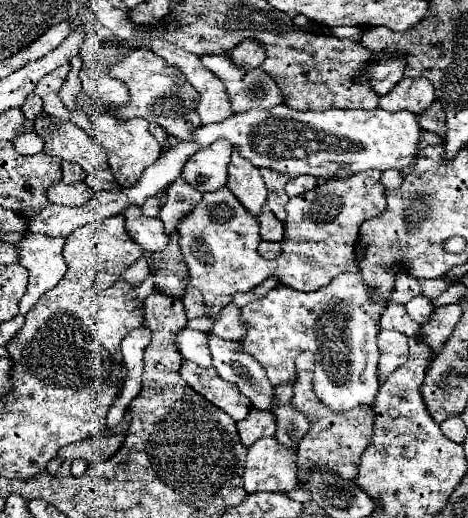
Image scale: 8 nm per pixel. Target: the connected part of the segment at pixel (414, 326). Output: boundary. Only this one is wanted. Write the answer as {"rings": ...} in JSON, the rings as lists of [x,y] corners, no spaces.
{"rings":[[[389,303],[385,313],[381,315],[381,329],[395,329],[399,333],[405,333],[407,337],[419,333],[419,323],[415,323],[407,311],[405,305],[393,305]]]}

